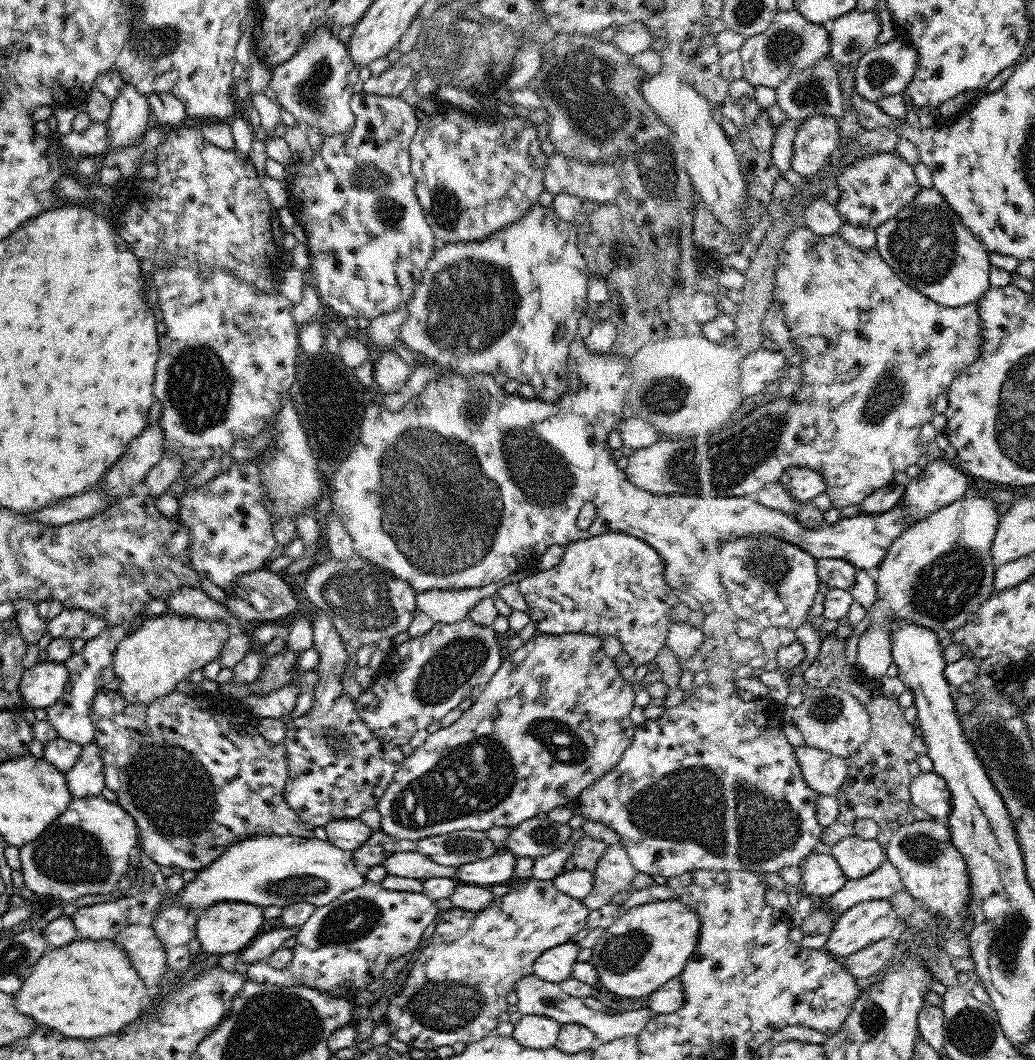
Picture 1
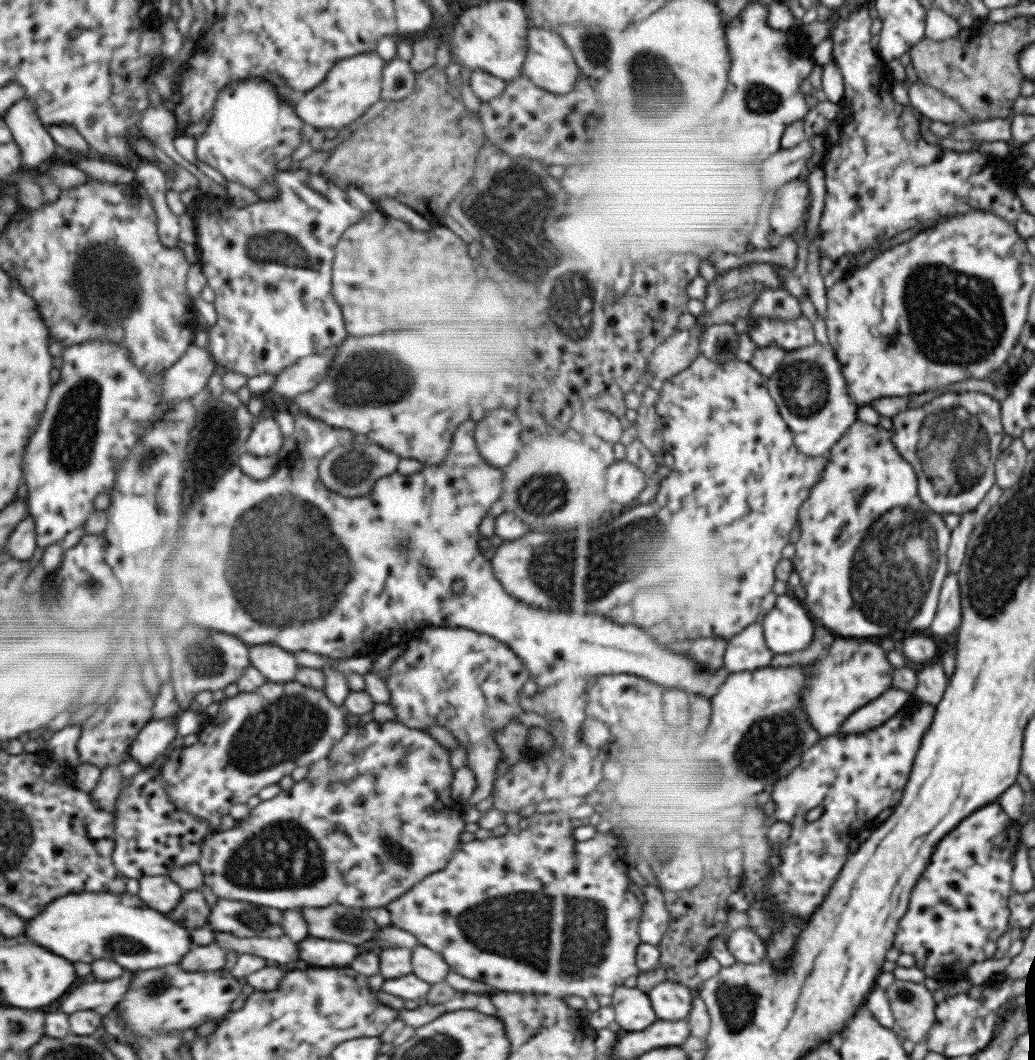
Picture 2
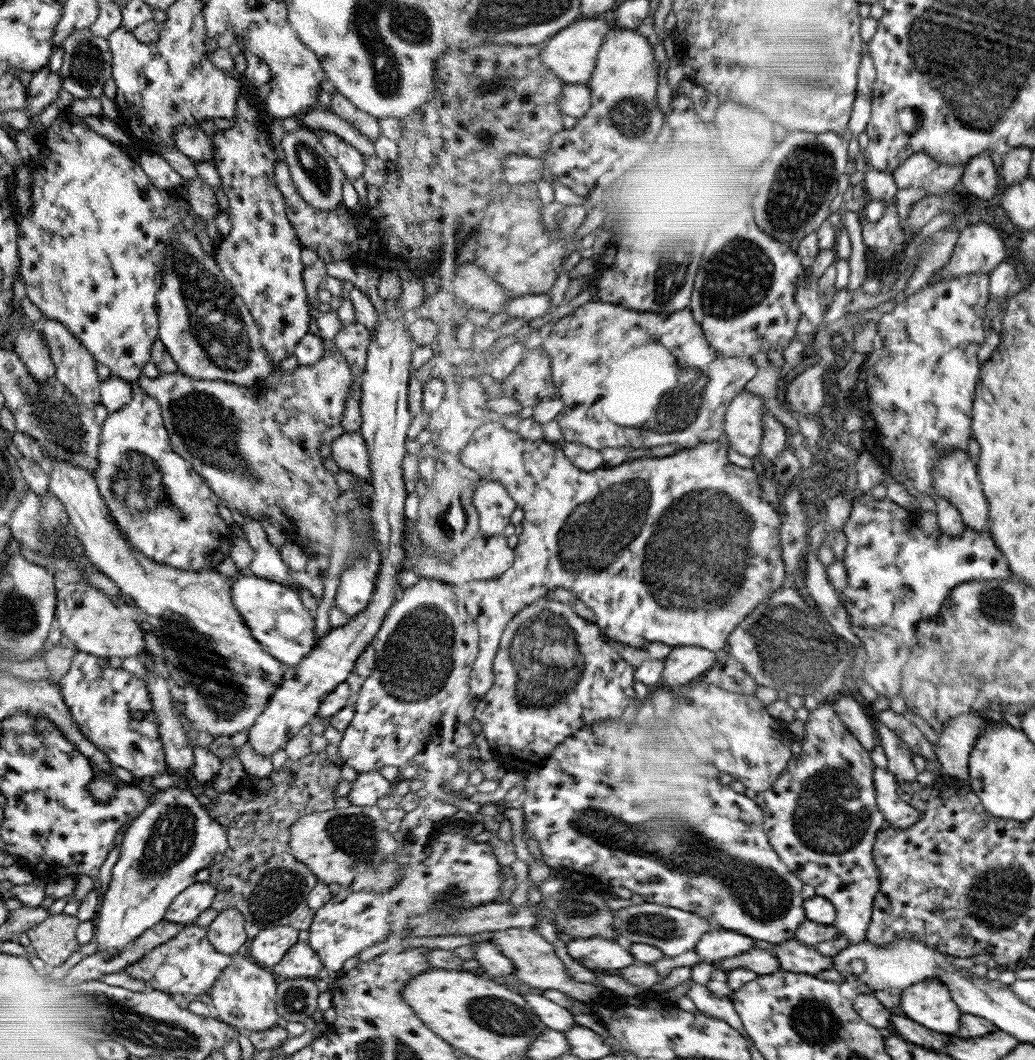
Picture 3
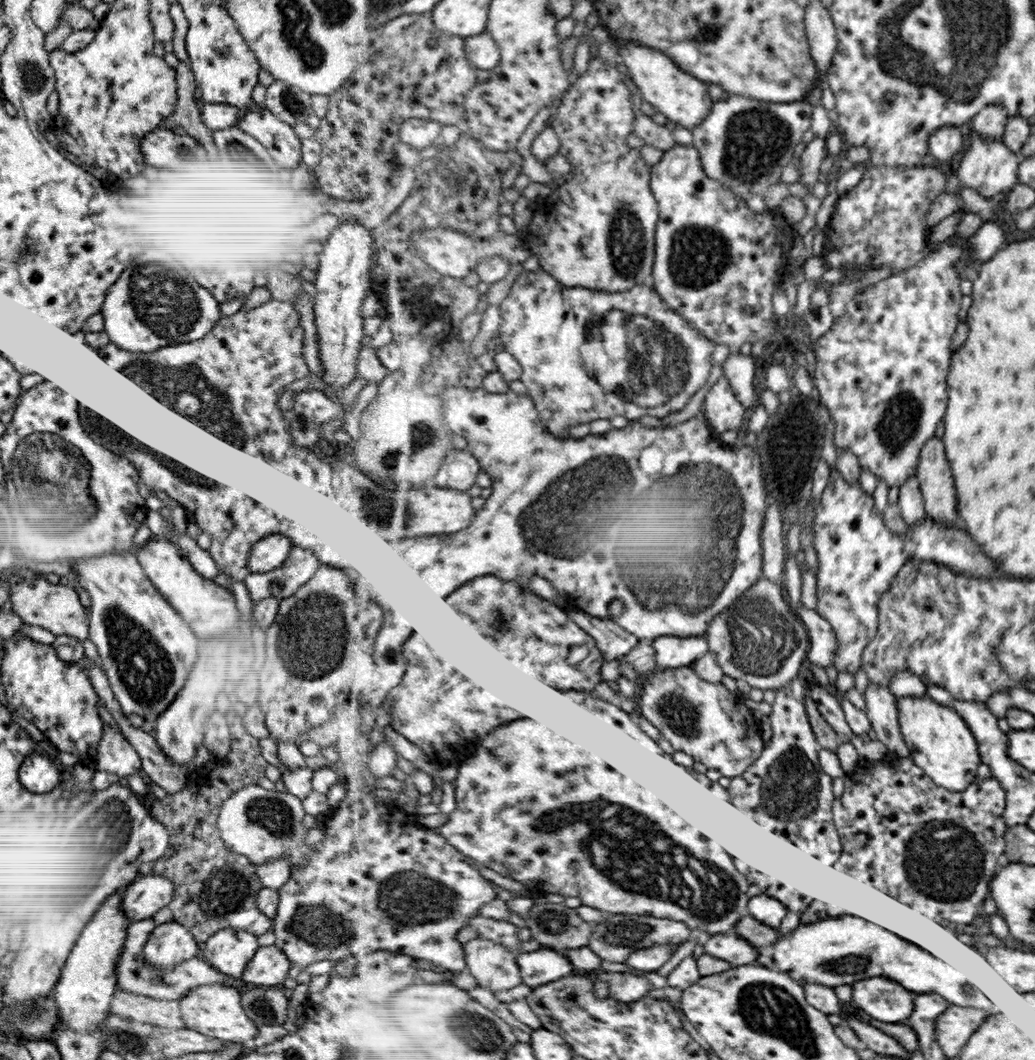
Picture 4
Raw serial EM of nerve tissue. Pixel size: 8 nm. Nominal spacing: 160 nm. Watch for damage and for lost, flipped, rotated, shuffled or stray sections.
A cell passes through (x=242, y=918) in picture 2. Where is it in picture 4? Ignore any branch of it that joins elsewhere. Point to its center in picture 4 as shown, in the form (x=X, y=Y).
(x=619, y=936)

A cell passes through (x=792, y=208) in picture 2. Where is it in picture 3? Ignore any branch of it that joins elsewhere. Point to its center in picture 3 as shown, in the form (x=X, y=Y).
(x=192, y=142)

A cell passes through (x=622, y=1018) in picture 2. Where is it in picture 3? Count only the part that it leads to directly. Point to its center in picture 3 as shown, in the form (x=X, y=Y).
(x=298, y=962)

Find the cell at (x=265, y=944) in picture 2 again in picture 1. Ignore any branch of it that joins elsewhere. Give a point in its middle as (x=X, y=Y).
(x=410, y=865)

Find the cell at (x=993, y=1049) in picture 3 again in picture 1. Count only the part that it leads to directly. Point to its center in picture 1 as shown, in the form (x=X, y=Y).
(x=145, y=956)

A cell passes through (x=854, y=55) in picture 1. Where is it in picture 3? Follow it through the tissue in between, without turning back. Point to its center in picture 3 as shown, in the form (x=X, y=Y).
(x=324, y=119)

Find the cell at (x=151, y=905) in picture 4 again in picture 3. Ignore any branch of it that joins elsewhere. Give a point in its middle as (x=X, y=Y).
(x=195, y=899)

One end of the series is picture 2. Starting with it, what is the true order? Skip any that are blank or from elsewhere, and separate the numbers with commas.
2, 1, 4, 3

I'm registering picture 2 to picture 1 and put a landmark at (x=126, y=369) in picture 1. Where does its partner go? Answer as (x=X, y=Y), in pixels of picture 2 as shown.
(x=12, y=418)

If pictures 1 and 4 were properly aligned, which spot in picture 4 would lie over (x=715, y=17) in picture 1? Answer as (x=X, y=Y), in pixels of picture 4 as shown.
(x=327, y=115)

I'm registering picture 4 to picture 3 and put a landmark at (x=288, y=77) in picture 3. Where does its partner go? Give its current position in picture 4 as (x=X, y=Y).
(x=220, y=67)

